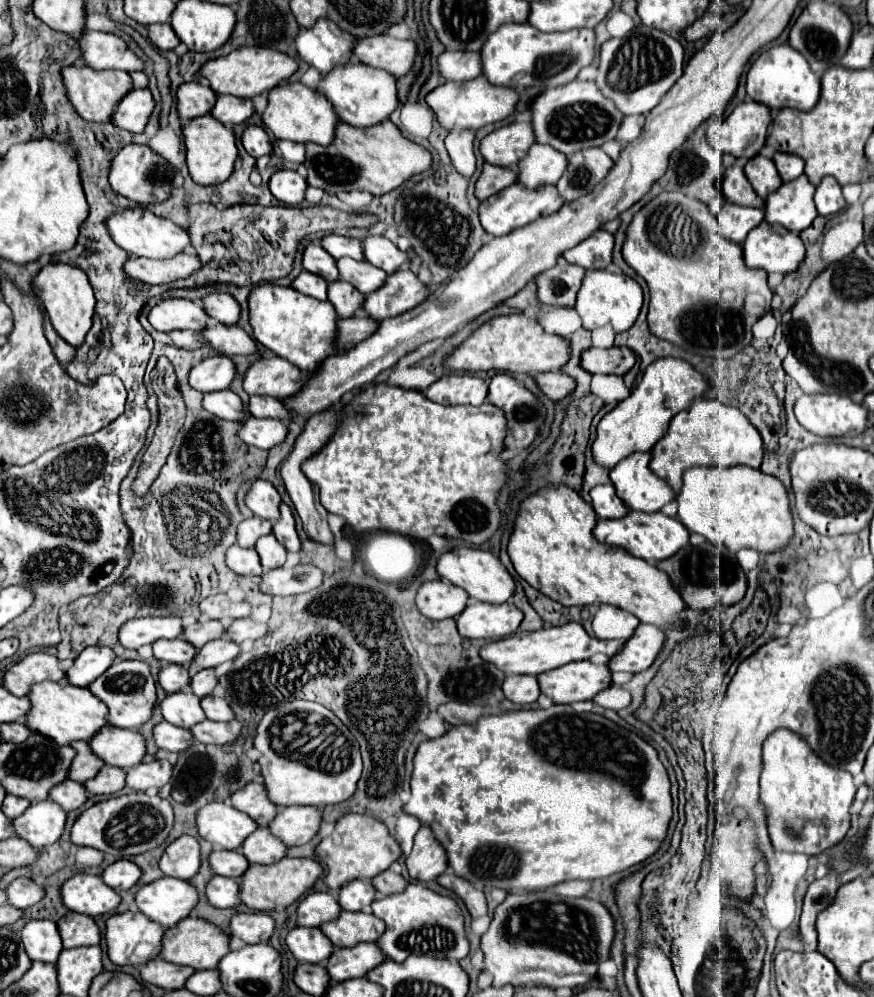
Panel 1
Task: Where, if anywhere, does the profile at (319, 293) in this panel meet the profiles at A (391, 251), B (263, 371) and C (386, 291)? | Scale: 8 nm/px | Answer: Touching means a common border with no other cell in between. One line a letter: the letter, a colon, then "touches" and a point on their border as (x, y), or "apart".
A: apart
B: apart
C: apart

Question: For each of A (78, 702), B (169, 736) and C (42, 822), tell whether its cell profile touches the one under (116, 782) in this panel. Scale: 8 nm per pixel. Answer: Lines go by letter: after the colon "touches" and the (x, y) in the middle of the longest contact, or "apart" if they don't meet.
A: apart
B: apart
C: apart

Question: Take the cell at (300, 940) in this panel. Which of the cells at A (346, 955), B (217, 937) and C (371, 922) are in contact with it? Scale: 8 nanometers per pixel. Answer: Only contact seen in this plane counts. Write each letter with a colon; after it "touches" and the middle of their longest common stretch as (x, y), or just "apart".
A: touches (330, 954)
B: apart
C: touches (327, 936)

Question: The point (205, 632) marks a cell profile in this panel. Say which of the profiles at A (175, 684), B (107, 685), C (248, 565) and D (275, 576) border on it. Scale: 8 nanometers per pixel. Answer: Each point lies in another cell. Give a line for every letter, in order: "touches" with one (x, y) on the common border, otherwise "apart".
A: apart
B: apart
C: apart
D: apart

